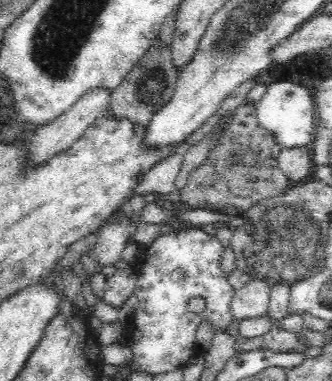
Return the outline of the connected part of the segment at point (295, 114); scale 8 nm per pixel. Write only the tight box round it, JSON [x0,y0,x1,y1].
[255,82,316,149]

